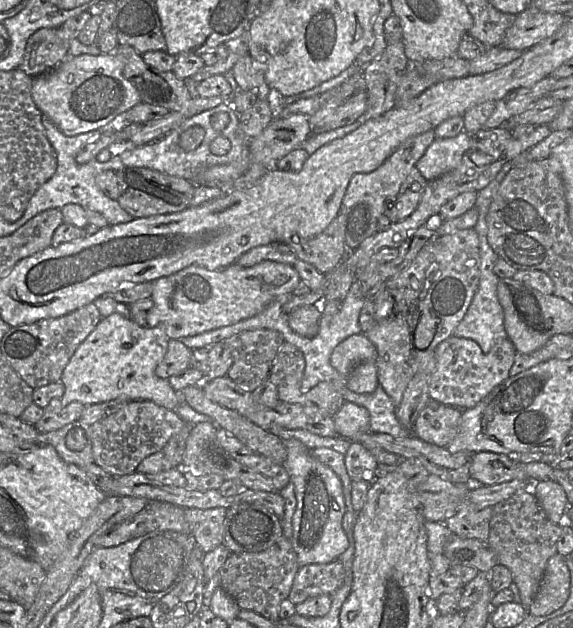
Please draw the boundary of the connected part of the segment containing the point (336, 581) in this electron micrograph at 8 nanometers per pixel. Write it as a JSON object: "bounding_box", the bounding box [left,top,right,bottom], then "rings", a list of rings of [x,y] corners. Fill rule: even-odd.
{"bounding_box":[288,559,345,605],"rings":[[[339,559],[326,564],[308,564],[299,568],[288,599],[297,605],[307,598],[332,595],[342,584],[345,568]]]}

